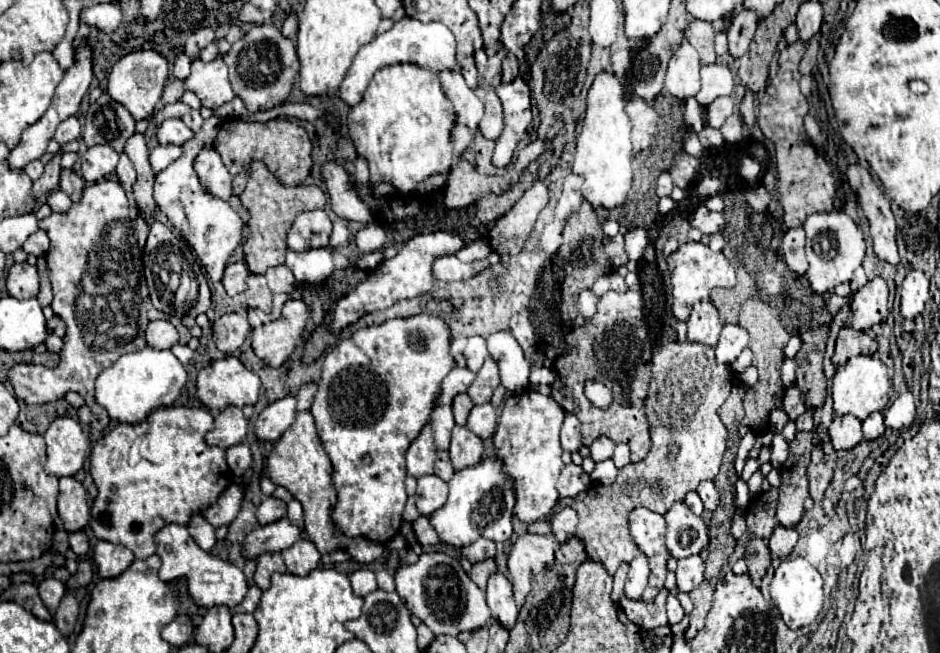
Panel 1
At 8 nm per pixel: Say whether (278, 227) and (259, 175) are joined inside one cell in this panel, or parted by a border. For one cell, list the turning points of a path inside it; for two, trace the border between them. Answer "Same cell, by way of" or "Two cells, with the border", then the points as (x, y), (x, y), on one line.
Same cell, by way of (282, 205)

